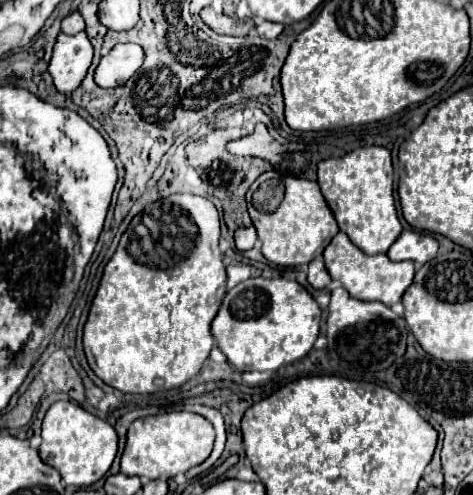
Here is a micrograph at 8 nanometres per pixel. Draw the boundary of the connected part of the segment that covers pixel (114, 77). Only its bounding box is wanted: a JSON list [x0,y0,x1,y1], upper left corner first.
[94,45,144,89]

